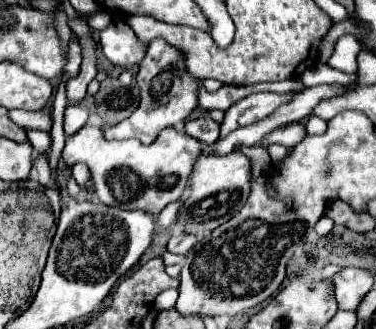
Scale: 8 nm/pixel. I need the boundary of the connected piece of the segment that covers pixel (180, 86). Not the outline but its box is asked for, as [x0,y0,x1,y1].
[105,40,201,144]

